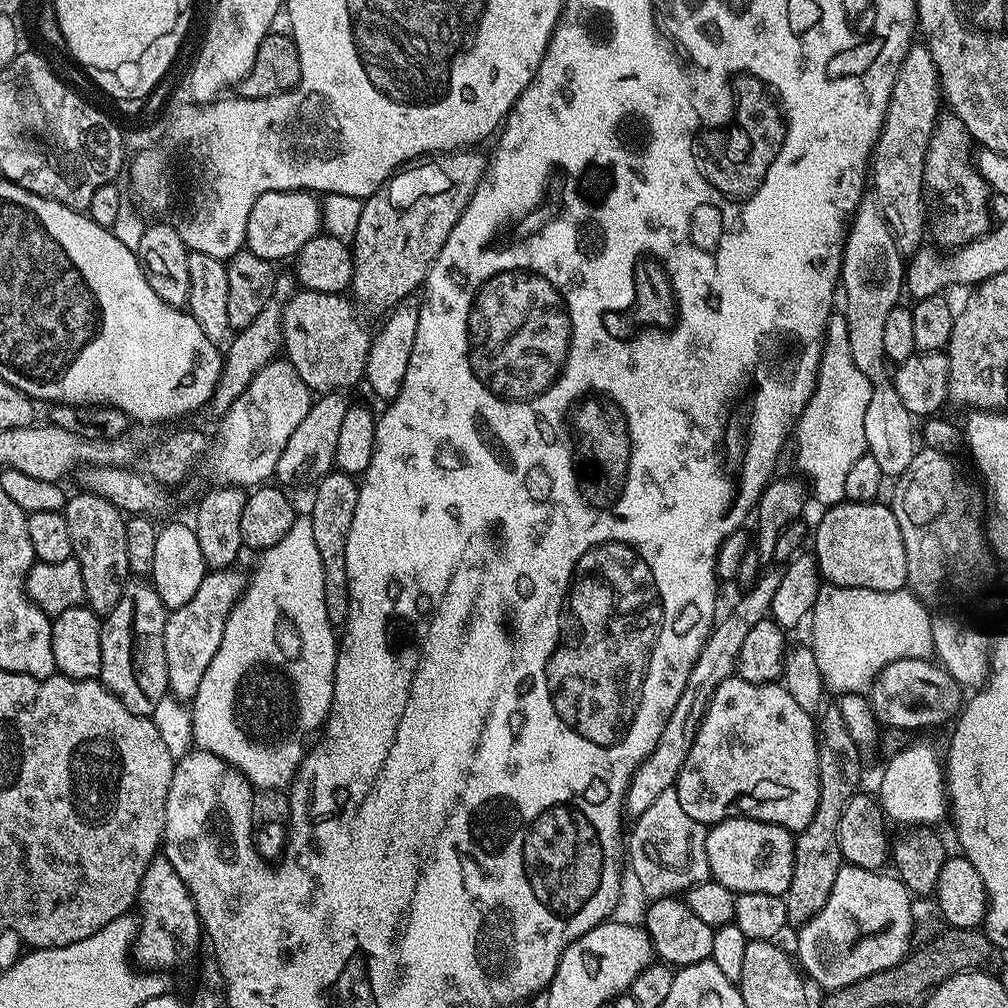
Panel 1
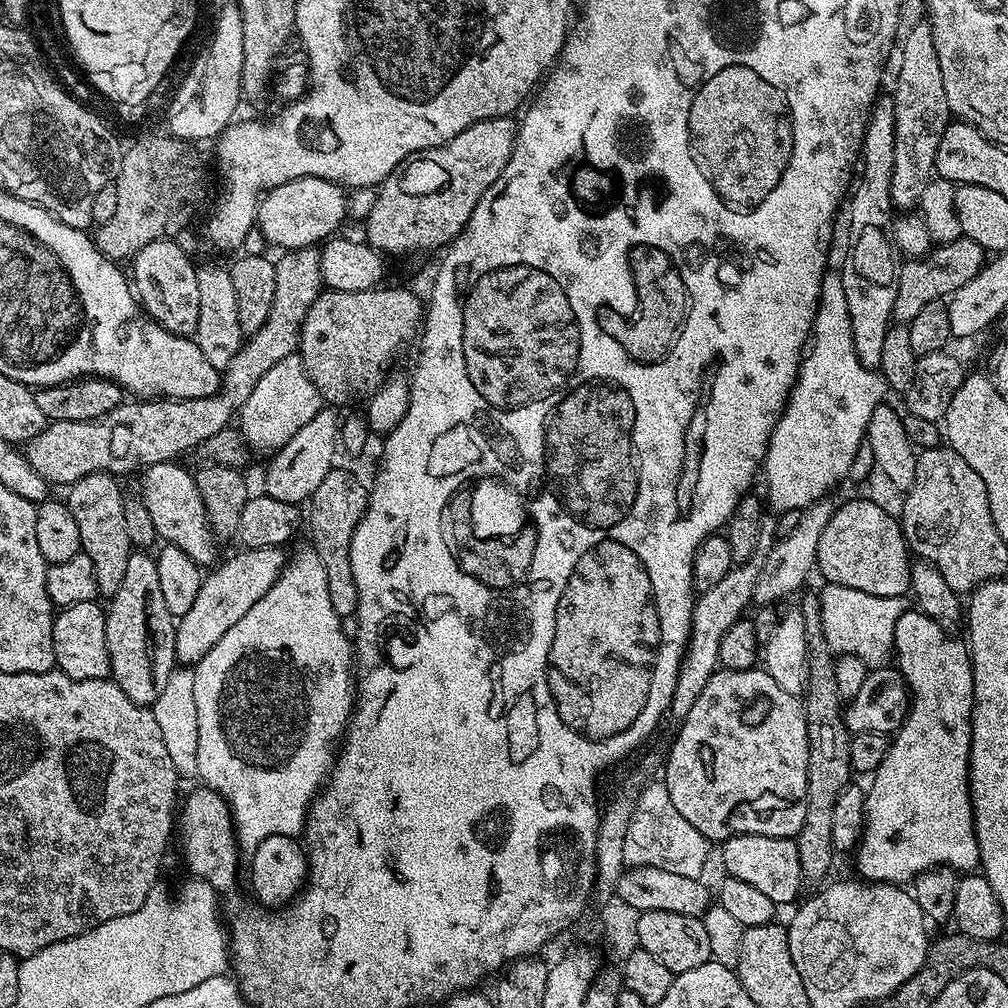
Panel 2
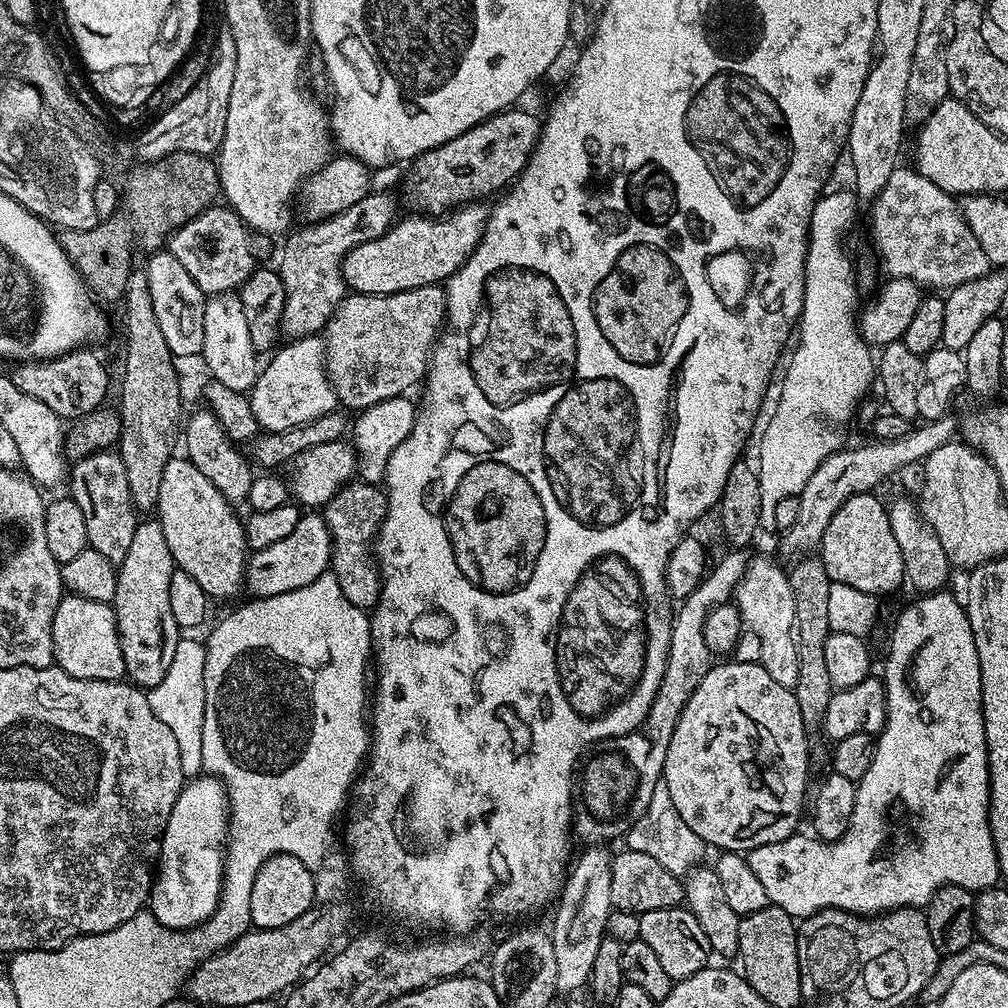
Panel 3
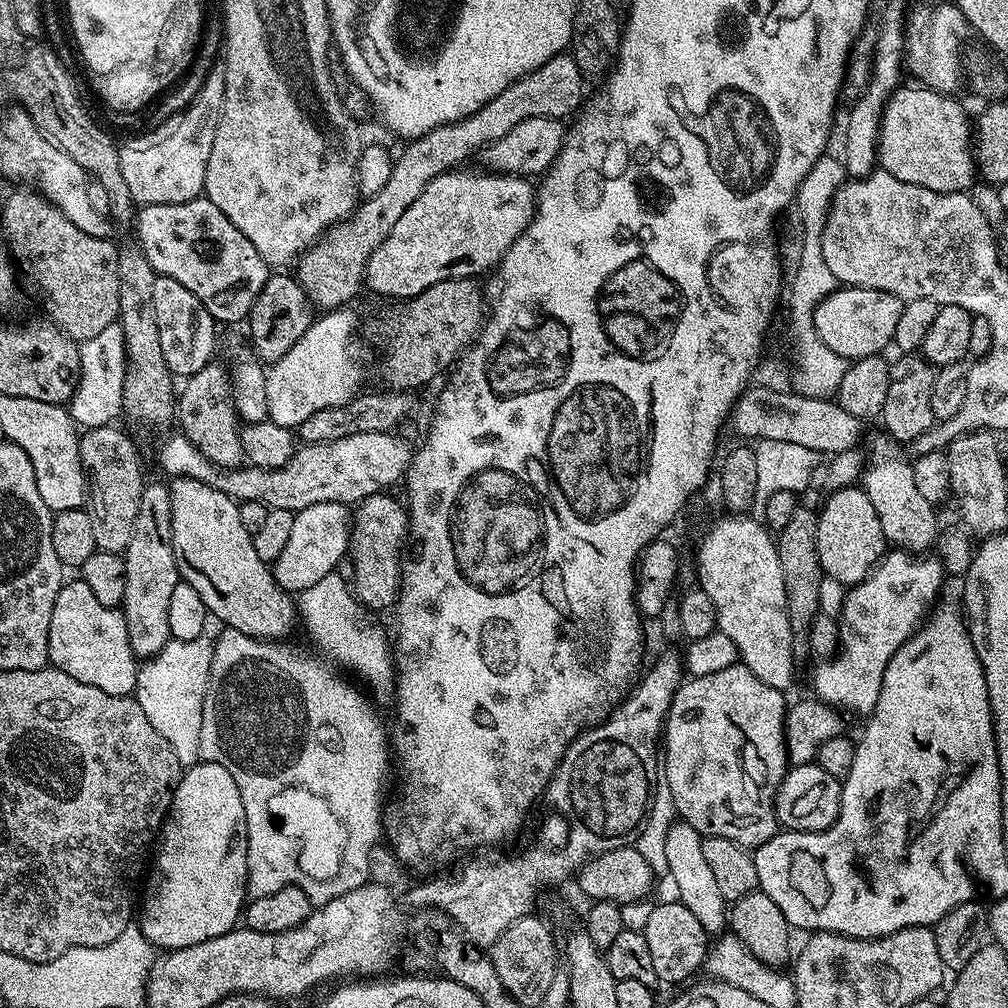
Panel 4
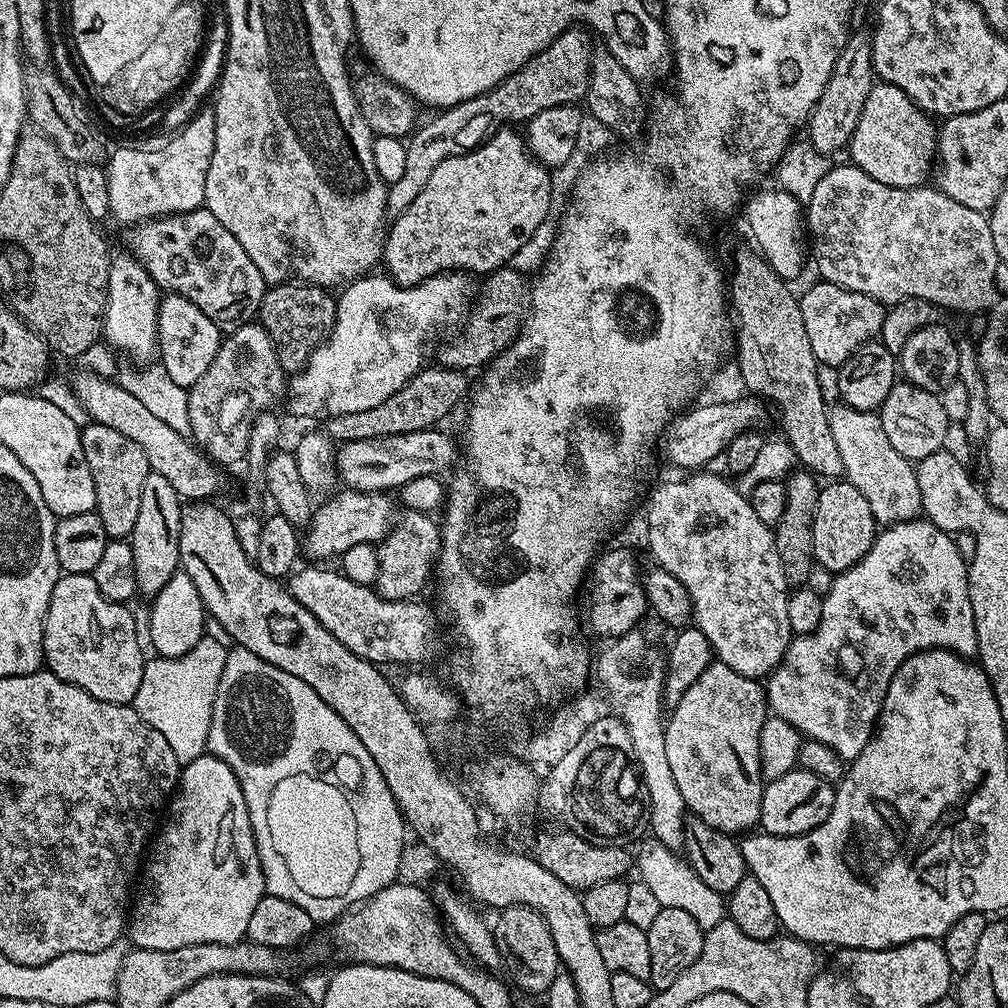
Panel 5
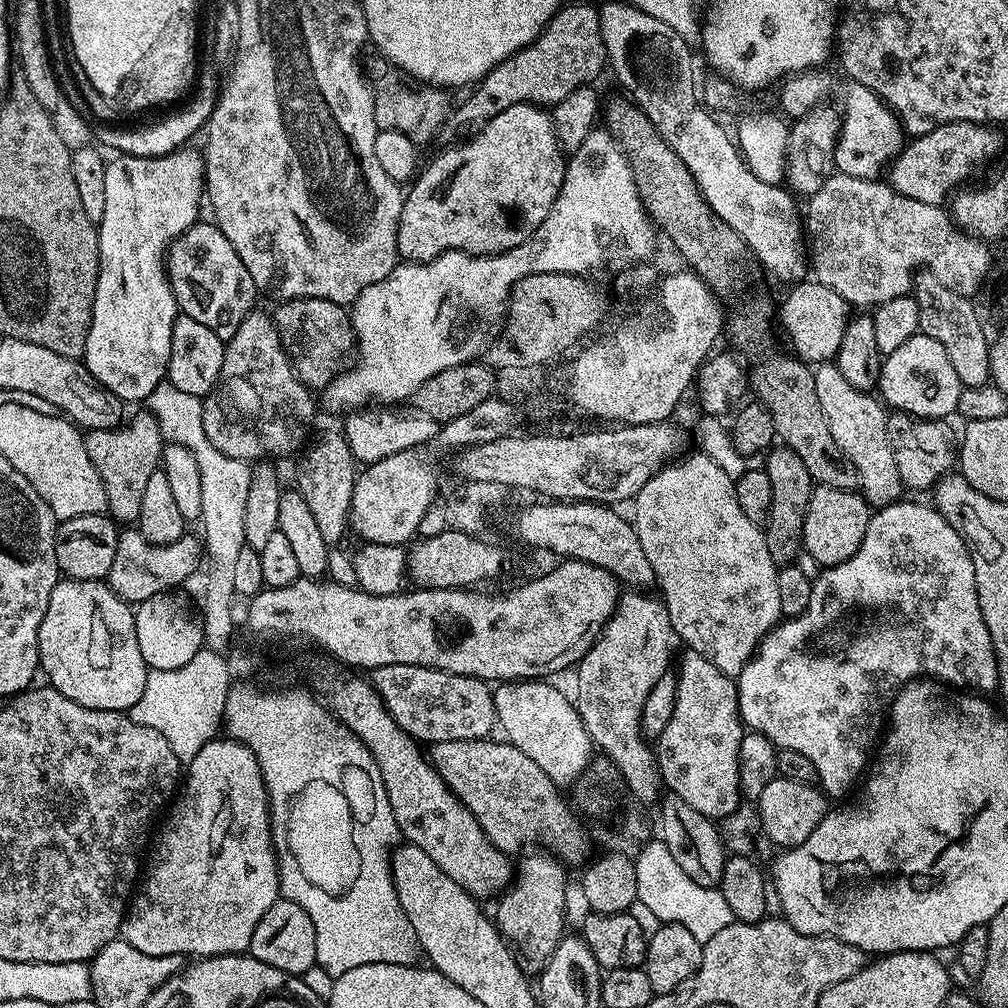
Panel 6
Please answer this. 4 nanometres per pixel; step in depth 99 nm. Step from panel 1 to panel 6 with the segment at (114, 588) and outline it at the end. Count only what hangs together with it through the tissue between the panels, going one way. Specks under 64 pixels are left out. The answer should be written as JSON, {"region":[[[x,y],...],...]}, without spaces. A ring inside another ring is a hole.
{"region":[[[142,410],[130,420],[118,428],[91,429],[84,436],[86,454],[90,454],[90,462],[94,462],[106,490],[107,515],[124,526],[139,521],[148,479],[161,467],[165,445],[159,424],[150,411]]]}

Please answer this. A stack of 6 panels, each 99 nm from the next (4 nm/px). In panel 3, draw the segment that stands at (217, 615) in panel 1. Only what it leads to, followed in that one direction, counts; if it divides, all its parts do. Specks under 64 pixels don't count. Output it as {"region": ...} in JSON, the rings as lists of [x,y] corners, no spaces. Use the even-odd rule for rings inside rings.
{"region":[[[312,510],[301,515],[298,526],[282,542],[273,542],[271,546],[257,548],[247,557],[244,570],[243,587],[248,588],[256,598],[286,594],[302,586],[310,586],[318,577],[329,571],[332,563],[332,539],[323,515]]]}

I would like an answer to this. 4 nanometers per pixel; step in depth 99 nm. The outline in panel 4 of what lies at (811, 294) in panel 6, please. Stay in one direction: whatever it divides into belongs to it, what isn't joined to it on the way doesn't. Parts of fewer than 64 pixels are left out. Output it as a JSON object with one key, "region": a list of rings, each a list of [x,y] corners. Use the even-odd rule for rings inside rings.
{"region":[[[840,286],[814,310],[814,330],[818,330],[818,338],[844,360],[851,362],[878,356],[885,351],[884,347],[892,344],[904,305],[905,301],[884,290]]]}

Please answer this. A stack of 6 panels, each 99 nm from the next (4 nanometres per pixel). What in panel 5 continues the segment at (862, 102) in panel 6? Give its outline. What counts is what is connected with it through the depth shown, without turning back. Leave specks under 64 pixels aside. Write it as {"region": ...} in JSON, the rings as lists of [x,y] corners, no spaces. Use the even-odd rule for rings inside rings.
{"region":[[[873,83],[850,141],[851,163],[887,186],[916,188],[933,175],[937,163],[937,125],[898,86]]]}

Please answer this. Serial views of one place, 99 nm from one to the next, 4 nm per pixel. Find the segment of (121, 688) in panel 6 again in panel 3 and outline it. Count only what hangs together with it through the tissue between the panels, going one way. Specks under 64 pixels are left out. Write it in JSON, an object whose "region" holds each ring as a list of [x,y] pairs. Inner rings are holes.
{"region":[[[65,595],[54,610],[54,654],[55,667],[61,668],[79,680],[97,680],[110,682],[124,680],[126,673],[122,662],[122,646],[118,642],[116,609],[111,604],[94,602],[90,598]]]}

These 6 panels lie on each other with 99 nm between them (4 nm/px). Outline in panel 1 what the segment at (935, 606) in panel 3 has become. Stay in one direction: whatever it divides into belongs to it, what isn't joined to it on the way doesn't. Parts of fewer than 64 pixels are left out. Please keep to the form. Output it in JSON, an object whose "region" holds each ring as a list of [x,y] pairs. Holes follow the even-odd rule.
{"region":[[[909,743],[898,755],[891,757],[884,768],[884,777],[880,780],[880,792],[878,799],[884,815],[889,821],[896,824],[908,824],[904,826],[936,826],[940,819],[945,819],[949,811],[948,794],[944,787],[944,766],[942,756],[935,752],[928,744]],[[735,816],[713,824],[707,829],[706,862],[711,879],[726,886],[737,894],[774,894],[783,897],[790,886],[794,874],[793,833],[777,824],[767,824],[761,820],[747,820],[745,816]]]}

